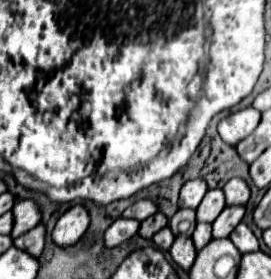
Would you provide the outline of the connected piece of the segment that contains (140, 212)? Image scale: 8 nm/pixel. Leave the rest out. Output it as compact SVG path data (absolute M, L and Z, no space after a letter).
M140 199L140 201L136 201L134 205L130 205L124 213L122 213L122 217L132 217L132 219L136 219L136 221L144 221L144 219L148 219L150 215L154 215L158 209L156 209L156 205L152 203L152 201L148 201L148 199Z

